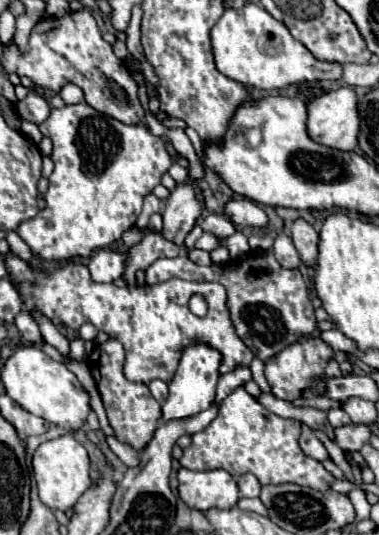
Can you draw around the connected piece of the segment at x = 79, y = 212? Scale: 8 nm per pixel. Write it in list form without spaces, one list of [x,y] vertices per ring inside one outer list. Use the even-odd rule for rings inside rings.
[[[85,102],[51,110],[49,118],[39,124],[39,130],[53,142],[51,160],[55,164],[55,170],[49,176],[45,210],[41,210],[35,218],[25,220],[17,228],[17,234],[43,260],[87,258],[97,248],[117,244],[121,240],[121,234],[135,226],[137,216],[141,214],[143,198],[159,184],[161,176],[171,168],[171,164],[177,162],[179,166],[189,168],[189,162],[183,156],[177,154],[173,158],[169,154],[165,142],[159,136],[153,136],[147,124],[123,124],[111,116],[99,114]]]

